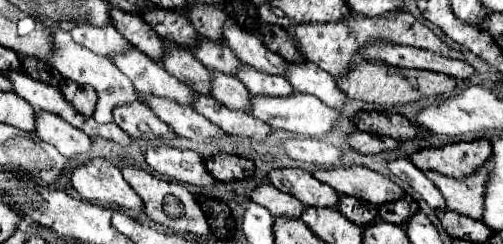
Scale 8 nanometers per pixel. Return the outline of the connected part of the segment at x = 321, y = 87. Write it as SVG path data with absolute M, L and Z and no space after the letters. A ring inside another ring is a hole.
M307 60L297 62L297 64L287 62L285 78L291 82L295 92L313 94L313 96L317 96L321 102L325 102L331 108L339 108L347 98L337 88L337 82L333 80L333 76L329 72L321 70L317 64L307 62Z

